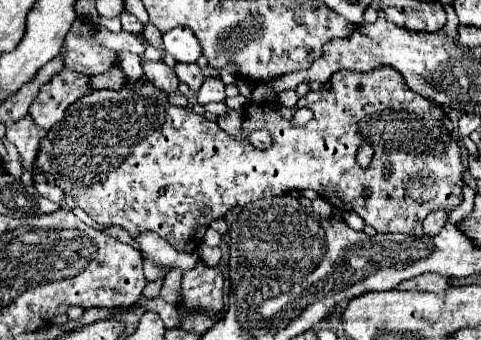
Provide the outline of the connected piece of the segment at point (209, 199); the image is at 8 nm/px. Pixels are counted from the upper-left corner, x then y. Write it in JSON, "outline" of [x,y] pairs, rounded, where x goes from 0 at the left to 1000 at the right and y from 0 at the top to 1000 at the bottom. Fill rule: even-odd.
{"outline":[[[780,197],[780,209],[767,209],[763,221],[746,221],[734,209],[701,209],[688,232],[684,232],[684,262],[663,262],[663,268],[642,268],[634,285],[626,285],[617,297],[617,309],[609,321],[593,321],[584,315],[576,297],[547,297],[547,303],[518,303],[514,326],[509,326],[509,350],[505,350],[505,403],[484,409],[472,391],[464,391],[451,362],[430,356],[426,344],[418,344],[410,332],[401,332],[393,315],[360,315],[347,303],[347,285],[322,262],[314,244],[306,238],[289,238],[289,244],[268,244],[256,268],[193,268],[177,285],[168,285],[160,303],[152,303],[139,326],[131,356],[123,356],[114,374],[106,374],[106,385],[98,391],[98,403],[85,415],[81,426],[81,456],[73,468],[73,485],[85,491],[98,509],[114,509],[114,544],[123,544],[139,579],[148,579],[156,591],[156,603],[164,603],[198,656],[214,656],[214,662],[231,662],[243,656],[252,668],[260,668],[272,697],[281,697],[293,679],[322,679],[331,685],[347,715],[356,715],[368,738],[405,738],[418,721],[422,703],[422,679],[435,668],[435,656],[451,638],[464,638],[472,626],[472,615],[489,609],[489,603],[514,603],[538,579],[551,574],[588,574],[601,562],[626,562],[626,556],[651,556],[659,562],[680,597],[688,597],[696,615],[709,621],[734,621],[742,626],[763,662],[771,662],[784,685],[846,685],[846,691],[879,691],[875,656],[879,644],[909,621],[909,615],[946,615],[958,597],[958,568],[963,568],[963,474],[958,474],[958,438],[950,426],[950,415],[942,409],[942,397],[925,379],[921,368],[921,344],[925,326],[921,315],[913,315],[909,303],[896,303],[892,291],[884,291],[879,279],[867,279],[863,268],[854,268],[846,256],[846,244],[838,244],[838,226],[830,221],[830,209],[821,209],[817,197]],[[638,315],[651,326],[651,350],[634,368],[634,374],[605,374],[605,344],[617,321]],[[534,379],[555,379],[563,391],[563,432],[555,438],[534,438],[518,421],[514,391],[522,397]],[[751,426],[771,426],[775,432],[775,468],[767,491],[751,491],[742,479],[742,438]],[[800,497],[809,497],[809,526],[800,526]]]}

